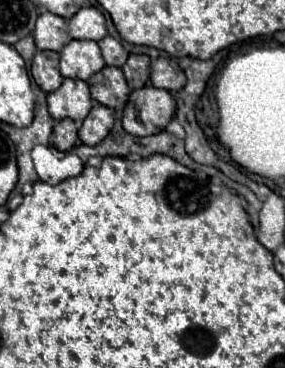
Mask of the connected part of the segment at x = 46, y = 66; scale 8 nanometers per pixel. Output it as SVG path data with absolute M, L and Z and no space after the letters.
M37 50L31 64L31 77L45 92L53 92L61 86L63 76L59 74L59 54Z

